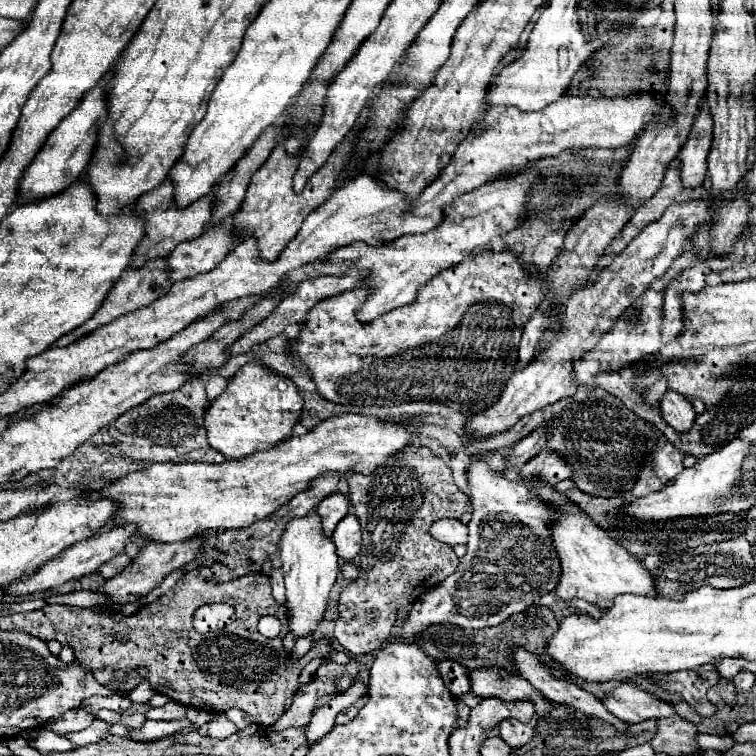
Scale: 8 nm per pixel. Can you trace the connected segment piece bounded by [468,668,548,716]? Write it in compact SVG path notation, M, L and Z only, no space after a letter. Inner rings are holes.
M474 668L468 674L472 692L476 696L488 698L496 696L500 700L532 700L536 706L536 716L548 712L548 700L528 684L520 674L508 672L506 668Z

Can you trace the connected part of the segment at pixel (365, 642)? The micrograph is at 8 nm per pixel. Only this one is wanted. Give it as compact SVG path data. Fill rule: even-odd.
M404 446L372 476L352 472L348 486L354 514L362 526L360 576L340 594L340 618L334 638L344 650L358 656L384 646L398 608L408 604L406 598L412 592L420 594L440 584L458 568L460 560L452 546L434 540L428 530L438 518L462 516L472 512L472 506L468 496L454 484L452 470L428 446Z

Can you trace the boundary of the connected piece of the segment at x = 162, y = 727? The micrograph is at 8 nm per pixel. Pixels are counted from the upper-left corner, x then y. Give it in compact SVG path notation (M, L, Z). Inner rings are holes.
M146 718L140 728L128 728L128 736L132 740L158 740L162 736L180 732L182 728L188 728L188 726L192 726L188 722L188 718L174 720L174 722L158 722L158 720L148 720Z

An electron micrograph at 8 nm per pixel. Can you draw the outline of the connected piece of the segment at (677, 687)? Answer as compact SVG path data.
M706 664L706 666L696 668L696 670L666 674L660 680L664 680L664 688L668 688L670 692L676 692L688 704L692 704L698 710L698 714L712 716L716 712L716 708L710 704L710 700L706 696L706 692L714 684L718 684L718 680L720 680L720 674L716 672L716 666Z

